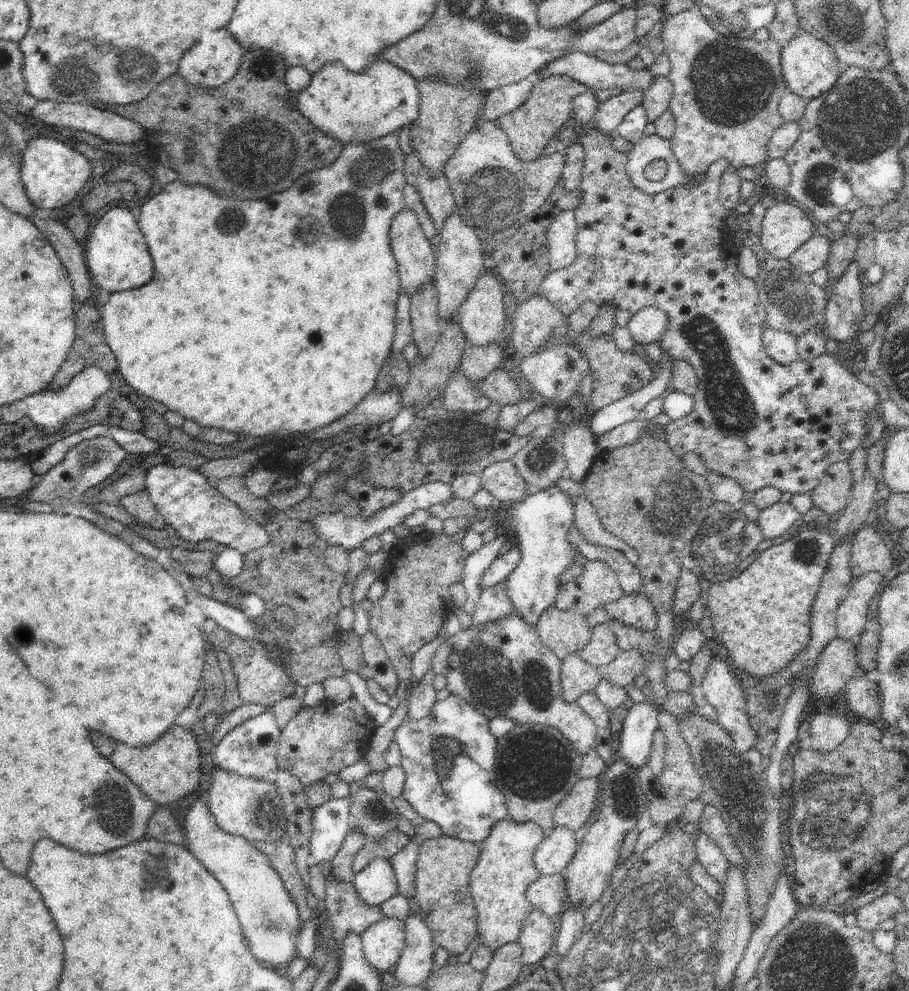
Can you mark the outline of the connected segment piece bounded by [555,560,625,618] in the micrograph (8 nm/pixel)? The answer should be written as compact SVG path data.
M587 561L581 576L567 582L557 592L555 607L574 611L585 617L600 605L620 600L625 594L617 574L604 561Z

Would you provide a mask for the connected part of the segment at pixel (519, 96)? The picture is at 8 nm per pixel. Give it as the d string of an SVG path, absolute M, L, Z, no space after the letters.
M533 77L491 90L485 100L482 120L495 121L524 104L536 86Z

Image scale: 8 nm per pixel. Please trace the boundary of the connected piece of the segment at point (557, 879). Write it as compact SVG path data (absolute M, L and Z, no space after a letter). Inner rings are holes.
M561 873L541 875L527 888L525 895L534 909L557 919L566 903L565 877Z

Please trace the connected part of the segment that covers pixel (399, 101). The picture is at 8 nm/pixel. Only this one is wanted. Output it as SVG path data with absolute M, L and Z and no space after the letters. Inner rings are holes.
M376 61L363 73L349 71L341 62L324 65L311 75L310 84L296 95L296 107L318 130L341 140L346 146L362 140L378 140L398 134L402 128L412 126L419 115L419 88L417 80L405 70L388 61Z

